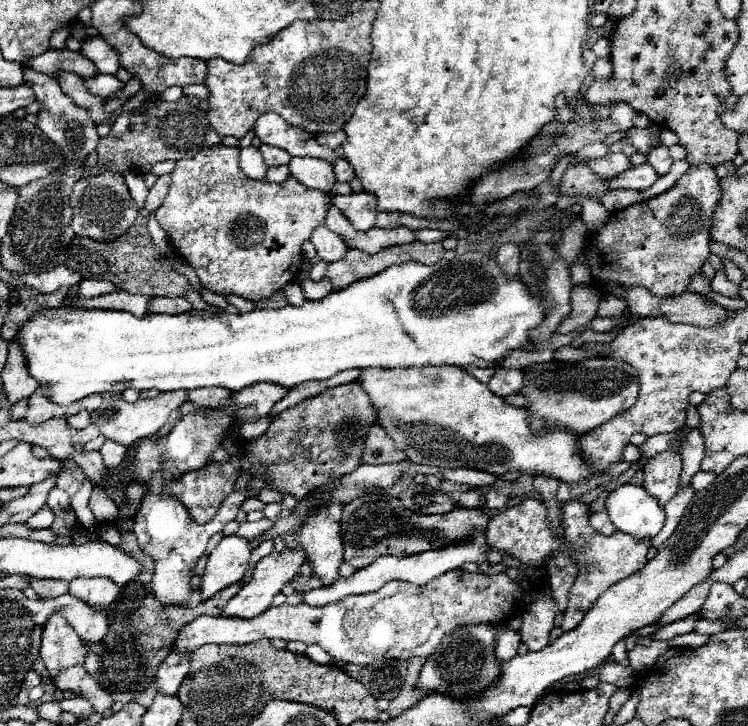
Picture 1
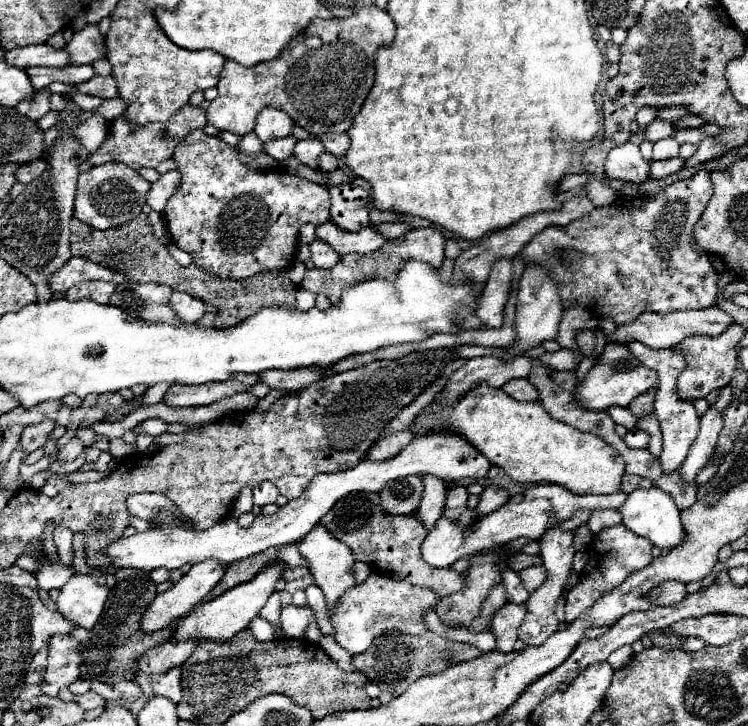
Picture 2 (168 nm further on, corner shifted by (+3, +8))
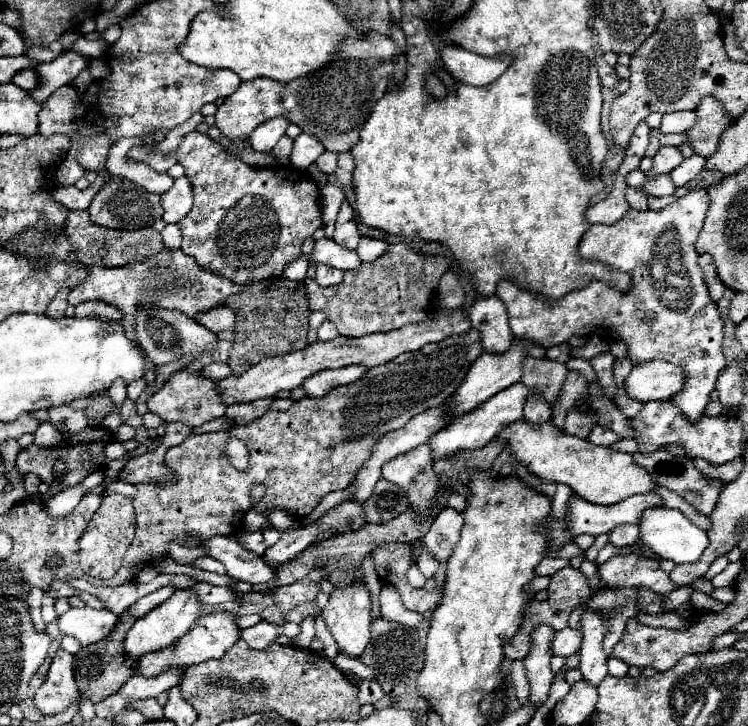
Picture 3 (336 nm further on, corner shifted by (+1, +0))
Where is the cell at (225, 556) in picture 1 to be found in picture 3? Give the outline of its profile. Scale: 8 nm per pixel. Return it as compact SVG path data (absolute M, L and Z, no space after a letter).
M187 589L177 591L169 601L161 603L159 607L151 609L145 617L135 621L135 625L129 629L129 633L123 641L125 655L141 657L145 653L153 653L157 649L169 647L173 641L177 641L179 637L183 637L191 629L191 625L199 619L199 611L201 611L201 603L197 601L193 591L187 591Z

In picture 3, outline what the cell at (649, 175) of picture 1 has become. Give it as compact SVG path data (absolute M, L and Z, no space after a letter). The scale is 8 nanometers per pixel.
M691 155L691 157L683 159L683 163L669 173L673 183L677 183L677 187L687 185L691 179L695 179L705 169L705 161L707 159L701 157L701 155Z

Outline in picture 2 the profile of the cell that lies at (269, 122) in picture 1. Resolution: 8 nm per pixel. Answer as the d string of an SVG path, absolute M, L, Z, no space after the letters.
M265 107L263 111L259 111L257 121L255 121L255 135L267 143L271 139L281 139L281 137L289 137L293 131L293 121L291 117L275 107Z

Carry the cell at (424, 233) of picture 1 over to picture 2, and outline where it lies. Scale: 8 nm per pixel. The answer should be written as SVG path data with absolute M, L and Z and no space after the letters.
M383 223L383 225L377 225L377 229L379 229L379 233L383 233L383 237L387 237L387 239L397 239L397 237L401 237L403 233L411 231L413 225L409 225L409 223Z

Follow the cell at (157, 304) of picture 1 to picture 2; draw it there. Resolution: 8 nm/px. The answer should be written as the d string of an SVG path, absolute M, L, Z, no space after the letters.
M173 293L171 295L171 309L185 323L195 323L205 315L205 303L187 295L187 293Z

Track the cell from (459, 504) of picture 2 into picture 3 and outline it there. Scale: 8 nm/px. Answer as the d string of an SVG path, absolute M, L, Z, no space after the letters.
M443 509L433 521L427 535L423 537L427 553L431 553L437 561L447 561L453 553L453 547L459 541L461 527L463 527L463 513L453 509Z

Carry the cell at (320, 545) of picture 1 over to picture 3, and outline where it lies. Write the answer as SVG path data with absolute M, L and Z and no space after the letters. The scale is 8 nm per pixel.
M353 583L351 587L337 587L331 597L329 597L329 603L327 607L321 611L323 615L323 621L325 625L329 627L329 631L333 633L335 641L337 641L337 647L339 647L339 653L341 655L351 655L351 657L361 657L361 653L365 651L369 639L371 639L371 633L369 633L369 627L371 627L371 595L369 595L369 589L365 585L359 585L359 583Z

